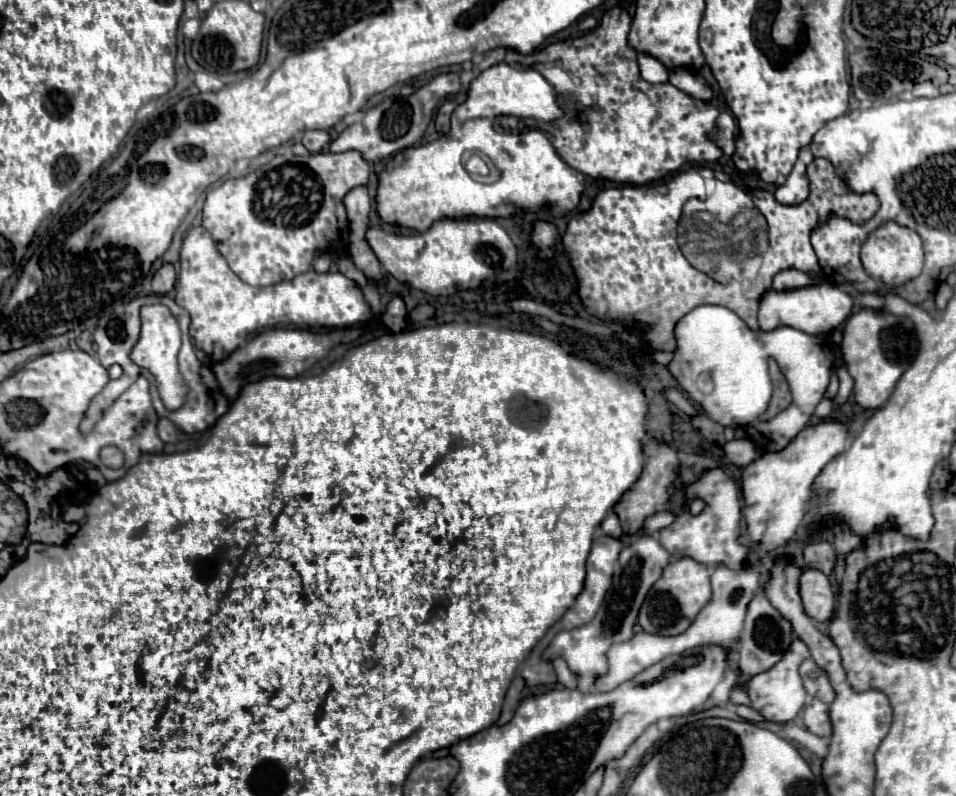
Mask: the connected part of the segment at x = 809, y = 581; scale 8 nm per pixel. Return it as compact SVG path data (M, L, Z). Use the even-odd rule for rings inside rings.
M804 570L800 576L798 592L804 610L810 618L818 622L828 622L832 618L836 606L836 594L832 592L828 578L820 570Z

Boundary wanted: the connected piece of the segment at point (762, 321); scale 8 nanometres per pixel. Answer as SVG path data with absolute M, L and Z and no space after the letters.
M818 282L812 286L784 290L784 292L768 290L760 300L758 324L764 332L770 332L778 326L790 326L808 334L828 334L836 326L840 326L852 314L854 308L880 308L882 310L882 306L884 306L882 294L860 294L860 298L852 298L830 282Z

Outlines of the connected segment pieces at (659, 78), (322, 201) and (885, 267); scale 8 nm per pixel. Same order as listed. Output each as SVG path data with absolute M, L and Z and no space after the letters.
M640 56L640 72L642 72L642 78L646 82L668 82L668 70L664 68L664 64L660 64L656 58L652 56Z
M356 150L342 154L310 154L306 158L294 154L276 156L256 172L250 172L244 178L226 180L224 184L212 188L204 202L202 226L212 234L218 252L242 282L250 286L272 286L282 280L292 280L294 276L308 272L314 256L324 248L330 248L330 244L346 232L348 220L342 198L348 190L366 184L368 176L370 166Z
M884 224L870 232L868 240L862 246L862 264L870 276L876 276L876 280L882 280L884 284L900 284L916 278L922 272L924 264L924 248L920 236L916 236L910 228L900 228L898 224Z

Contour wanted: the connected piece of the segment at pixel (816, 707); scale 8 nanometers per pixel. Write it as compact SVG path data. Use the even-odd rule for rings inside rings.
M810 698L804 712L802 712L804 726L816 734L816 736L832 736L832 724L830 724L830 706L824 704L818 698Z

